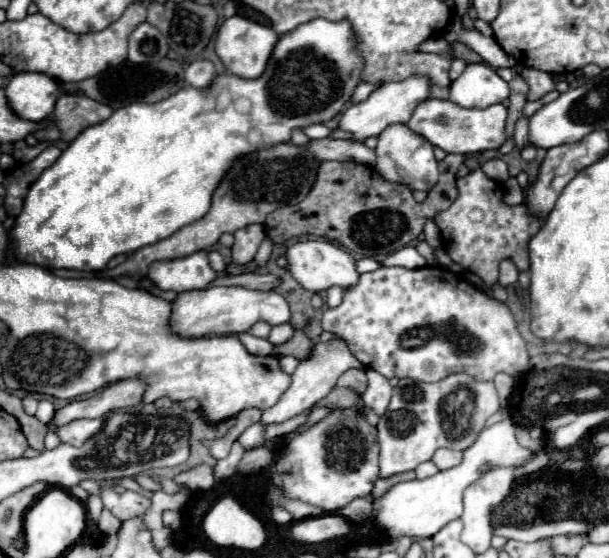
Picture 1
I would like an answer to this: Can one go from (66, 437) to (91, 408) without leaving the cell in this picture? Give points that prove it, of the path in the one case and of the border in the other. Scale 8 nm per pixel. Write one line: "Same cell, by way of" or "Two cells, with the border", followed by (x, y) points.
Two cells, with the border (55, 429), (60, 429), (62, 426), (71, 423), (71, 421), (81, 420), (84, 418), (86, 418), (86, 420), (97, 420), (100, 418), (106, 418)

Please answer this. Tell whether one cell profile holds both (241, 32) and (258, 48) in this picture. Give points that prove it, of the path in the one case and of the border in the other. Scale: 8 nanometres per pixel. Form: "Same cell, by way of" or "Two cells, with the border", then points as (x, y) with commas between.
Same cell, by way of (230, 35), (234, 45)

